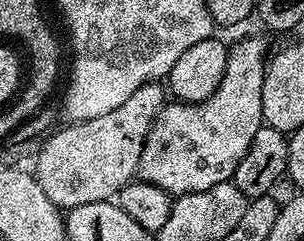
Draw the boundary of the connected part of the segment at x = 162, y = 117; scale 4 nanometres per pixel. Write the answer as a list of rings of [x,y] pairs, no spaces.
[[[260,36],[242,39],[230,47],[224,77],[212,97],[202,103],[170,101],[159,109],[140,153],[137,178],[160,185],[171,197],[231,182],[236,165],[248,153],[252,137],[256,137],[256,129],[264,126],[262,90],[267,58],[266,43]]]

